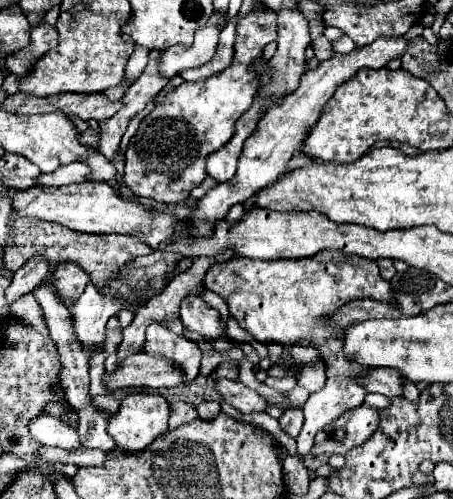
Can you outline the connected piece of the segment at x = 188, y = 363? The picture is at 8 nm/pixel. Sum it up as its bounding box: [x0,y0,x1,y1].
[144,322,202,382]

